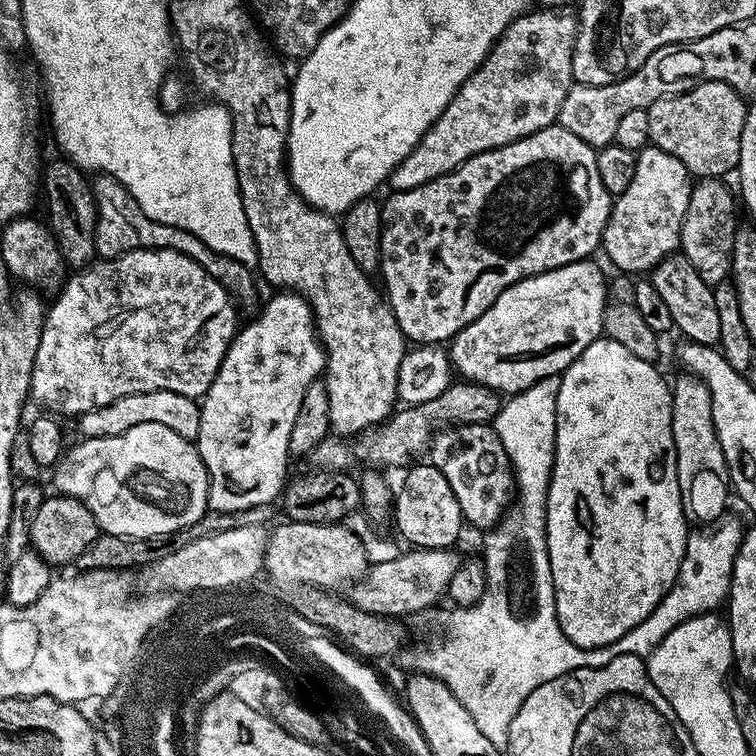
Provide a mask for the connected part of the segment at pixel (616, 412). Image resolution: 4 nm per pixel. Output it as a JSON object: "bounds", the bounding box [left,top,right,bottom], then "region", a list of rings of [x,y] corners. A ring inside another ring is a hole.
{"bounds":[546,342,688,648],"region":[[[597,342],[589,346],[588,351],[583,352],[579,360],[562,374],[562,382],[558,386],[558,402],[556,403],[556,453],[554,454],[554,466],[550,478],[550,490],[548,491],[548,509],[546,510],[546,542],[548,543],[548,557],[550,558],[550,574],[554,582],[554,594],[556,595],[556,617],[560,628],[568,638],[579,648],[604,648],[608,644],[618,642],[622,634],[630,634],[638,622],[652,613],[652,609],[658,606],[662,598],[666,598],[669,587],[676,580],[676,569],[680,567],[684,557],[684,549],[688,545],[686,531],[684,532],[684,520],[686,521],[686,509],[683,500],[678,495],[676,487],[676,451],[674,450],[674,434],[670,431],[670,388],[669,385],[660,384],[660,372],[654,366],[653,361],[639,360],[634,354],[630,354],[625,348],[611,342]]]}

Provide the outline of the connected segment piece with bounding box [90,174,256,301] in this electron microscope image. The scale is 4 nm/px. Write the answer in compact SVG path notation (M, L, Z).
M96 174L90 180L94 202L96 203L96 229L94 230L94 246L97 257L101 260L117 260L123 252L132 252L135 248L169 248L178 250L194 262L198 262L222 286L232 293L237 301L252 300L256 296L256 284L252 281L249 265L238 262L234 258L226 258L214 250L210 250L194 234L186 230L178 230L174 226L166 226L166 222L154 222L154 218L146 218L134 202L134 198L118 182L118 178Z

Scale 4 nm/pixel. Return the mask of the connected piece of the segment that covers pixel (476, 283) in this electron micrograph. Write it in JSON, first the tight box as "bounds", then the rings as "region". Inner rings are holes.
{"bounds":[378,122,614,346],"region":[[[557,122],[526,138],[510,142],[506,146],[486,150],[482,154],[462,162],[462,166],[458,166],[454,171],[442,174],[422,186],[414,186],[414,190],[392,192],[389,200],[385,199],[382,204],[382,254],[378,274],[384,278],[382,288],[386,293],[388,307],[391,308],[405,341],[416,346],[443,345],[445,342],[451,341],[453,336],[457,336],[467,324],[477,320],[495,302],[498,294],[502,294],[502,290],[506,290],[514,282],[549,272],[558,266],[566,266],[570,262],[589,259],[593,255],[592,251],[595,248],[597,251],[601,247],[614,199],[606,190],[606,186],[602,184],[596,154],[597,149],[582,142],[582,138],[578,138],[578,134],[570,134],[570,130],[566,130]]]}

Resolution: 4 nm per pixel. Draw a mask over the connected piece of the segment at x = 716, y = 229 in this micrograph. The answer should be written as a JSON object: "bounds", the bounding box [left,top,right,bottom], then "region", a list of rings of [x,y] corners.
{"bounds":[679,178,738,286],"region":[[[700,178],[693,183],[690,202],[686,206],[686,218],[680,231],[679,251],[698,270],[702,282],[713,286],[729,279],[732,274],[732,251],[738,221],[738,200],[720,178]]]}

